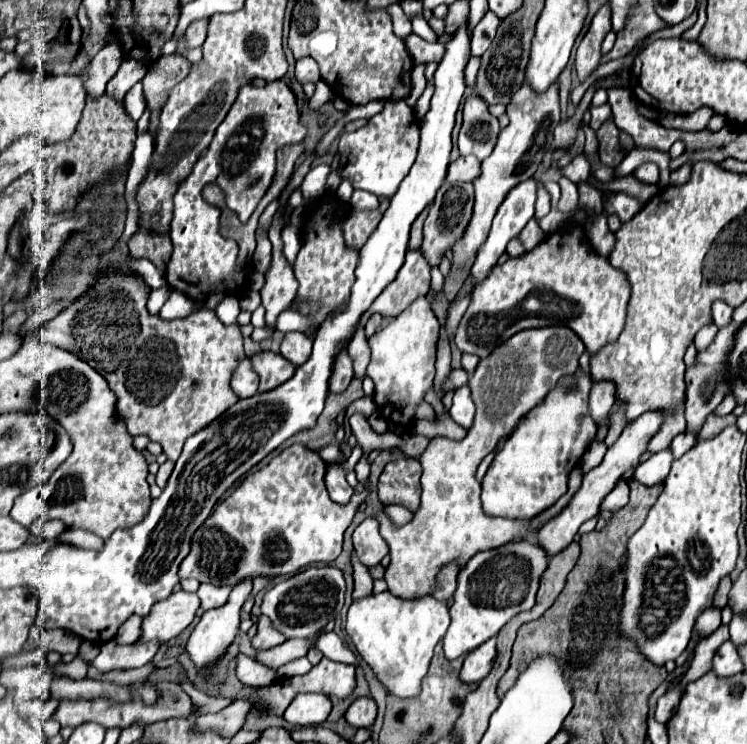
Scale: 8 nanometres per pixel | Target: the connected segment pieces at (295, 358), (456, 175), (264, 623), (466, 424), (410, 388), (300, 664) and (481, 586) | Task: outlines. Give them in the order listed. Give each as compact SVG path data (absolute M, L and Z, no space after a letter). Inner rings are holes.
M287 333L283 343L281 343L281 355L289 363L293 363L295 367L301 367L311 355L311 345L313 345L313 341L307 335L303 335L303 333Z
M469 155L469 157L459 157L457 161L453 161L449 165L449 173L447 173L447 181L449 183L457 183L457 181L475 181L479 177L481 171L481 163Z
M261 615L257 621L257 635L253 639L253 647L259 649L259 651L265 651L265 649L273 649L281 643L285 643L287 637L283 637L273 625L271 621L267 619L267 616Z
M461 387L457 391L457 395L453 397L453 405L451 405L451 417L455 419L455 423L459 423L463 429L469 429L473 424L475 415L475 405L469 395L469 387Z
M427 297L415 299L403 313L399 313L385 329L377 331L369 339L371 347L371 363L367 367L367 377L375 383L373 401L377 405L379 415L389 421L389 405L391 405L391 423L399 427L413 425L415 407L423 401L423 395L429 387L433 387L435 375L435 343L439 336L439 321L431 309Z
M302 657L283 665L277 670L277 673L280 678L289 678L296 675L306 674L311 668L312 664L307 657Z
M519 541L499 549L477 553L457 577L455 603L451 607L451 625L443 637L447 659L457 659L487 639L495 637L499 629L517 613L529 611L535 605L539 579L547 569L549 557L533 543Z

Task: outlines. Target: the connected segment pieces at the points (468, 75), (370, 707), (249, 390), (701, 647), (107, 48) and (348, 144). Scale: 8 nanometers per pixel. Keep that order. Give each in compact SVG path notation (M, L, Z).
M471 57L469 63L467 63L467 69L465 69L465 81L469 87L475 85L475 77L477 77L477 71L479 71L479 65L481 61L479 57Z
M359 697L355 699L349 709L345 711L345 719L353 727L371 727L377 715L377 705L371 697Z
M245 357L245 359L241 359L241 363L233 371L231 389L235 391L235 395L239 399L247 399L257 393L257 387L259 387L259 377L255 375L255 371L251 367L249 357Z
M721 624L713 635L698 644L690 668L679 682L683 691L685 691L688 682L697 680L712 669L712 659L716 651L729 638L728 625Z
M106 44L87 67L83 79L83 85L89 95L99 97L105 93L107 83L116 74L122 62L123 54L118 44Z
M385 101L385 109L369 119L369 123L353 133L343 133L339 139L339 175L351 181L353 189L369 191L377 197L391 199L407 171L415 163L419 145L419 119L405 101Z

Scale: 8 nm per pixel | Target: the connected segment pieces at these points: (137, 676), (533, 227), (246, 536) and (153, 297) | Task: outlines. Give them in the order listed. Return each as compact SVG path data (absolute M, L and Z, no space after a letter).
M147 663L139 669L129 669L129 671L109 671L105 673L107 679L115 679L115 683L143 683L147 675L153 671L153 665Z
M531 219L531 221L525 225L525 229L521 231L519 239L521 239L521 243L525 245L525 249L527 249L527 251L531 251L533 247L537 247L537 245L539 245L539 241L543 239L543 231L539 229L539 225L537 225L537 221L535 221L535 219Z
M299 443L283 449L263 469L249 473L195 533L179 577L233 587L239 579L273 579L293 575L313 563L333 563L341 553L343 533L365 501L367 491L355 493L345 505L337 505L329 499L325 473L327 465L317 451Z
M165 285L165 287L157 289L157 291L151 291L149 301L147 301L147 311L149 311L149 313L159 313L159 309L161 309L163 303L169 299L169 295L171 295L171 287L169 287L169 285Z

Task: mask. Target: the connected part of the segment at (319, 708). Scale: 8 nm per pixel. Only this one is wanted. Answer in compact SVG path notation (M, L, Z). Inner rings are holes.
M321 693L297 695L285 711L285 721L297 727L321 725L331 713L331 699Z

